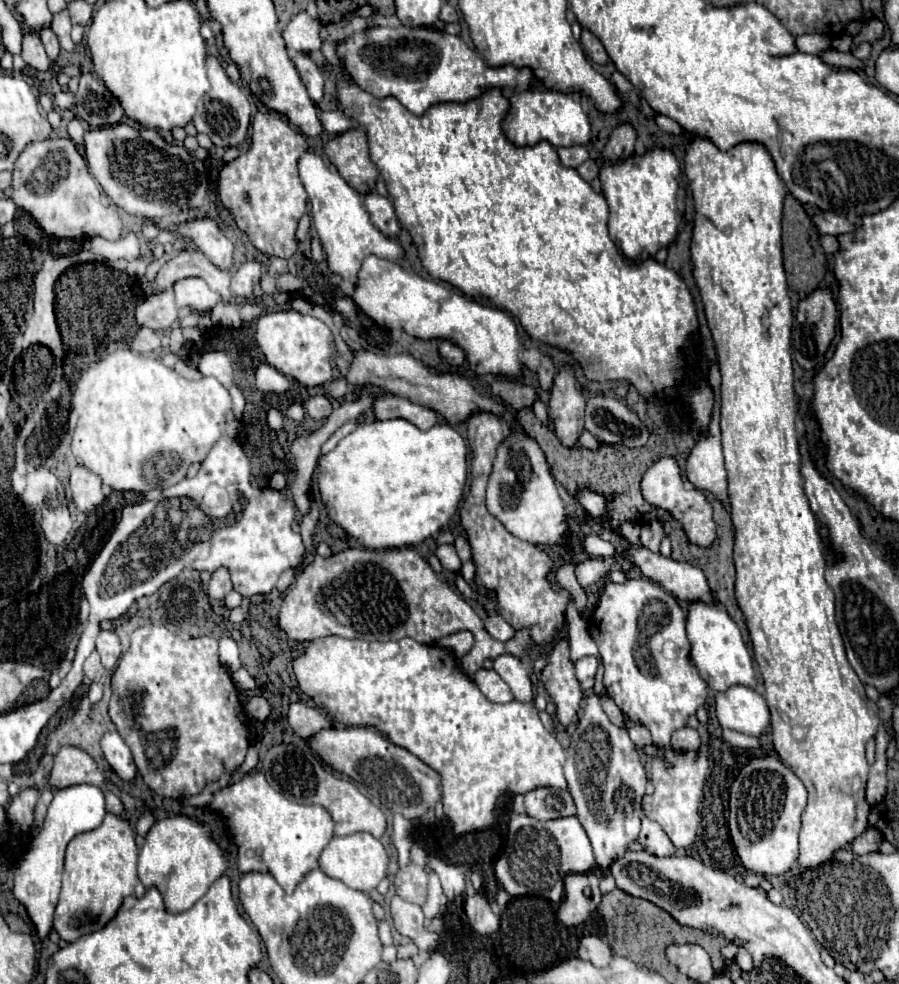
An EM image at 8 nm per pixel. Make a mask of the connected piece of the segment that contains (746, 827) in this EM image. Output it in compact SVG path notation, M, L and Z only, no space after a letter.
M776 754L746 762L730 786L728 828L742 864L756 874L784 874L798 860L800 816L806 808L806 788Z

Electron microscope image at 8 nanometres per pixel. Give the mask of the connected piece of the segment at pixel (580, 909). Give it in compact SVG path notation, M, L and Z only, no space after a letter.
M596 874L564 876L564 900L558 910L558 920L566 926L582 924L600 904L600 888Z

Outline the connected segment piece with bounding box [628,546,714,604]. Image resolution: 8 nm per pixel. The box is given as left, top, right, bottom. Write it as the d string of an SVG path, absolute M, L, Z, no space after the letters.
M632 546L628 556L642 570L644 576L648 576L650 580L664 586L678 600L688 600L688 602L704 600L706 604L712 604L714 596L712 596L708 580L700 568L696 568L688 562L676 562L672 558L650 552L646 548Z

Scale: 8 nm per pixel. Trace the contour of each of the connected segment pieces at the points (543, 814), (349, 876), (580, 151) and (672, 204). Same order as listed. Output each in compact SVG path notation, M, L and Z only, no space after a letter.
M536 788L526 796L526 812L538 820L552 820L562 816L574 816L576 806L568 790L560 788Z
M356 832L350 836L334 836L320 856L320 870L332 878L342 880L346 886L362 892L374 890L384 876L388 876L388 852L380 840L368 832Z
M570 146L570 148L558 148L558 158L560 164L566 168L578 168L584 160L588 160L588 148L584 146Z
M654 148L644 156L632 156L620 164L606 164L600 170L602 192L610 208L610 236L620 238L620 250L628 260L642 262L648 254L644 248L664 248L668 246L678 234L678 222L682 218L682 210L678 208L678 178L680 178L680 164L670 150Z

